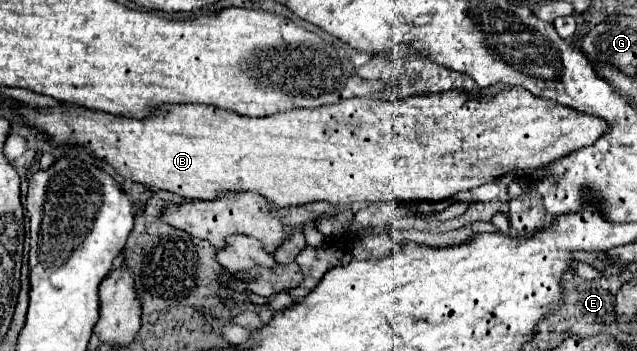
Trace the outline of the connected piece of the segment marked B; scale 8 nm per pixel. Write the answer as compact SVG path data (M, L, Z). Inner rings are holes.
M493 84L491 88L483 88L483 92L469 94L469 92L443 92L443 94L427 94L427 96L409 96L407 100L379 100L379 98L349 98L331 106L319 106L319 108L295 108L295 110L283 110L271 116L241 116L237 112L227 112L223 108L215 106L203 106L203 104L173 104L163 106L159 112L155 112L151 118L137 120L129 116L111 116L107 112L87 110L81 106L69 106L69 108L53 108L53 110L31 110L21 108L23 120L39 130L43 130L53 142L57 144L83 144L87 146L97 158L107 160L123 178L131 178L135 182L143 182L147 186L155 186L161 190L175 192L183 198L199 198L199 200L211 200L219 198L221 192L255 192L269 200L275 208L287 208L287 206L303 206L311 202L329 202L335 206L347 208L353 202L397 202L397 200L445 200L451 198L457 192L473 190L485 182L499 180L505 174L519 170L537 170L551 164L551 160L559 160L579 148L595 144L599 136L603 136L611 126L605 120L599 120L597 116L575 112L573 108L563 108L561 104L553 104L549 100L543 100L539 96L531 96L525 88L519 86L505 86L505 84Z

